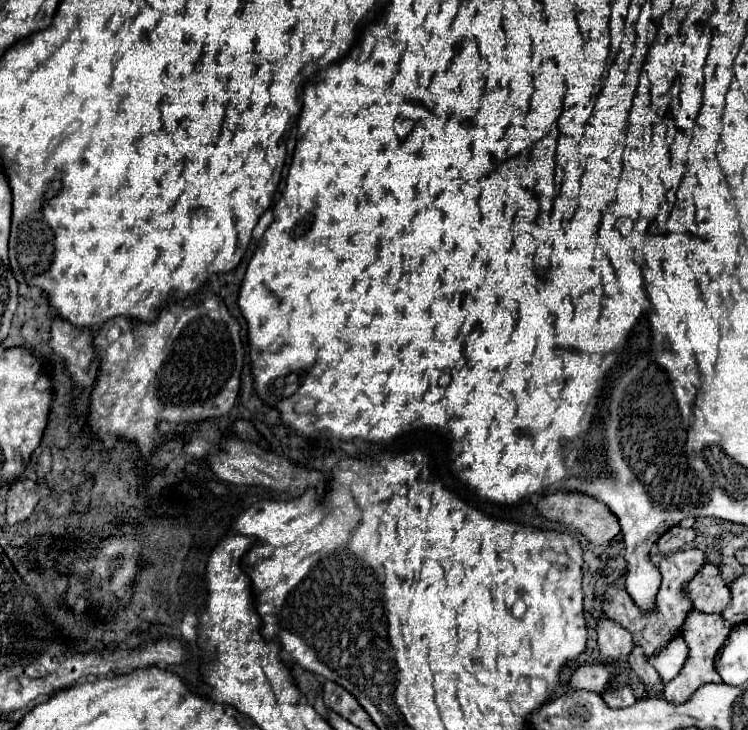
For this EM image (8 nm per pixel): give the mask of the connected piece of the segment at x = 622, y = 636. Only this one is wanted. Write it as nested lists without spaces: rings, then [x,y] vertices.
[[[600,613],[596,621],[596,633],[598,633],[598,647],[602,661],[618,663],[628,659],[634,641],[632,635],[622,625],[616,625],[612,619]]]

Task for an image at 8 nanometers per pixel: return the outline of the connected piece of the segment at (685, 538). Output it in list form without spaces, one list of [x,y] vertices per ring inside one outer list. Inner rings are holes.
[[[672,527],[662,535],[658,541],[658,551],[668,555],[674,553],[694,541],[696,531],[694,528]]]

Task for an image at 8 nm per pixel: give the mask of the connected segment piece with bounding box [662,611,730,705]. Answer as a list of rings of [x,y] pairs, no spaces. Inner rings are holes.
[[[690,611],[688,619],[684,621],[684,631],[680,631],[682,639],[688,645],[688,659],[682,667],[682,671],[668,683],[664,685],[664,699],[670,703],[684,703],[700,685],[708,683],[708,681],[722,681],[720,675],[714,669],[714,659],[718,649],[722,647],[722,643],[726,641],[730,633],[730,623],[726,619],[722,619],[722,615],[714,613],[714,615],[706,615],[706,613],[698,613],[698,611]]]

